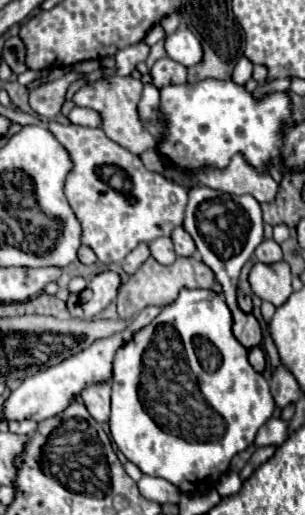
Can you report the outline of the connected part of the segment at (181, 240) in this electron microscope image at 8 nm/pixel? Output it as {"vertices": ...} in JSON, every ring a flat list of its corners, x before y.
{"vertices":[[176,227,172,231,172,241,174,241,174,249,178,257,192,257,196,247,192,243,192,237,184,231,184,227]]}

